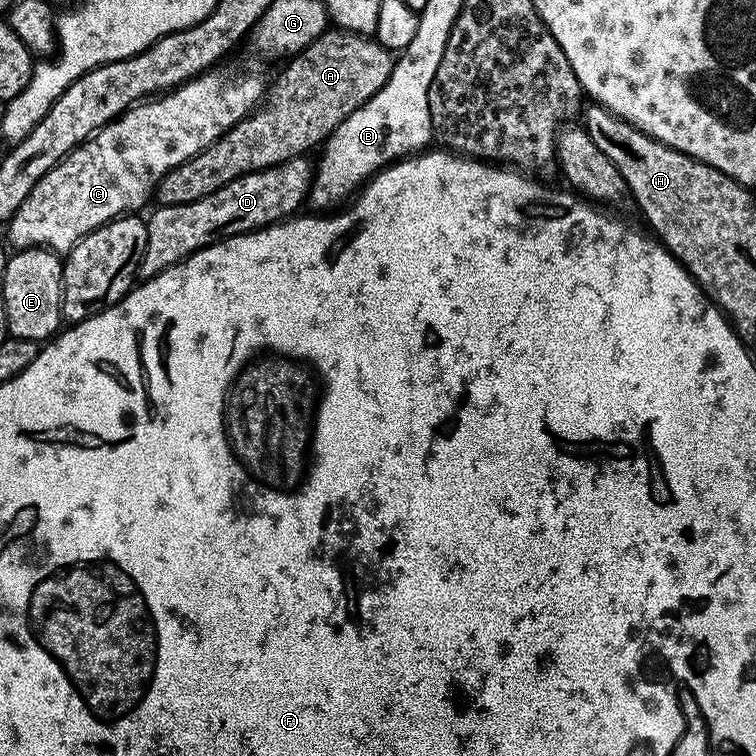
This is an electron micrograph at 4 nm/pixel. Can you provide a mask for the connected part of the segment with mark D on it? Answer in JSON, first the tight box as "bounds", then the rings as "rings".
{"bounds":[138,156,314,281],"rings":[[[295,156],[284,164],[275,164],[273,168],[264,168],[261,172],[251,172],[245,176],[234,178],[234,182],[226,182],[214,194],[206,194],[206,198],[198,198],[198,202],[186,202],[182,206],[160,206],[152,217],[147,217],[148,241],[146,250],[140,259],[138,276],[141,281],[149,280],[162,270],[174,266],[179,260],[185,260],[190,254],[202,250],[206,246],[216,244],[227,236],[240,236],[244,232],[254,232],[257,228],[266,228],[269,224],[278,224],[301,211],[300,203],[308,200],[308,189],[312,186],[314,168],[307,164],[304,156]]]}

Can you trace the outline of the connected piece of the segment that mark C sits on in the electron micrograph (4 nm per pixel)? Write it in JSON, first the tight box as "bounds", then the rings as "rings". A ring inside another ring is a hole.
{"bounds":[6,66,266,254],"rings":[[[217,66],[193,80],[177,84],[175,88],[133,104],[117,120],[111,120],[104,128],[99,128],[89,140],[79,144],[66,159],[54,166],[30,190],[26,202],[18,206],[16,213],[6,225],[8,240],[13,249],[46,248],[57,254],[67,254],[86,234],[109,224],[118,216],[136,214],[156,191],[156,184],[174,166],[192,160],[202,150],[206,150],[235,124],[244,119],[261,103],[266,92],[266,80],[256,72],[227,72],[224,66]]]}

